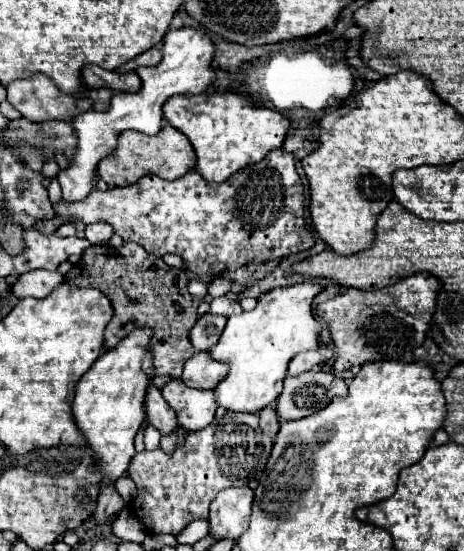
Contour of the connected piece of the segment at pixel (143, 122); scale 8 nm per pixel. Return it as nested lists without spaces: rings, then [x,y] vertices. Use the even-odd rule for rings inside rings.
[[[193,27],[171,29],[163,39],[163,59],[155,67],[139,67],[137,75],[143,79],[143,87],[137,93],[115,93],[111,99],[111,107],[105,113],[87,111],[77,115],[71,125],[77,133],[77,151],[73,163],[59,173],[57,181],[63,189],[63,201],[75,203],[83,201],[91,193],[93,185],[93,171],[103,157],[107,157],[117,147],[117,137],[127,131],[135,129],[145,135],[157,135],[163,127],[163,103],[173,95],[193,95],[203,93],[215,79],[215,71],[211,69],[211,61],[215,55],[215,45],[211,39]]]

